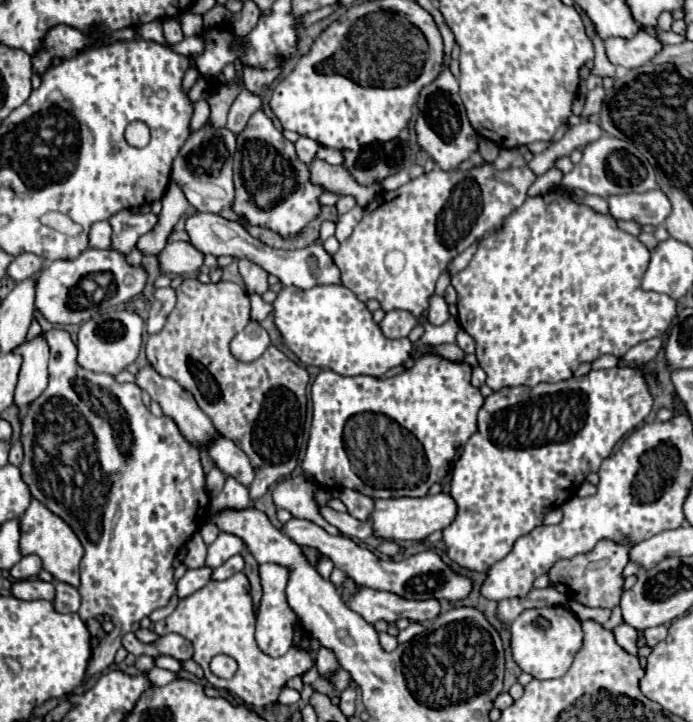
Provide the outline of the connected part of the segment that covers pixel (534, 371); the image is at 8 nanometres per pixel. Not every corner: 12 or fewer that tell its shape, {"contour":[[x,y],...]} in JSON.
{"contour":[[546,192],[452,276],[492,390],[664,336],[648,248]]}

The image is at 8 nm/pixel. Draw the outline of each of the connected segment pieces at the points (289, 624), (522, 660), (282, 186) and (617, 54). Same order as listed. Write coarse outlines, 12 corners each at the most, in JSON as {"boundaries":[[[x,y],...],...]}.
{"boundaries":[[[260,564],[264,588],[256,612],[256,644],[284,656],[294,638],[288,606],[290,570]],[[568,608],[524,610],[512,622],[514,662],[560,678],[582,646]],[[262,112],[238,134],[234,212],[284,238],[318,212],[288,142]],[[640,30],[634,38],[608,38],[614,66],[638,68],[662,44]]]}

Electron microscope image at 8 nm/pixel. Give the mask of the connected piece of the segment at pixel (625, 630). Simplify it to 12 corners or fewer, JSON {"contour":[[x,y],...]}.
{"contour":[[628,624],[612,628],[616,644],[638,652],[638,630]]}

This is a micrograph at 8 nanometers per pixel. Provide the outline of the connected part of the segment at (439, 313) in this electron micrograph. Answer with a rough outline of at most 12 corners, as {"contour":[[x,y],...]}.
{"contour":[[434,294],[428,300],[428,322],[440,326],[448,320],[448,304]]}

